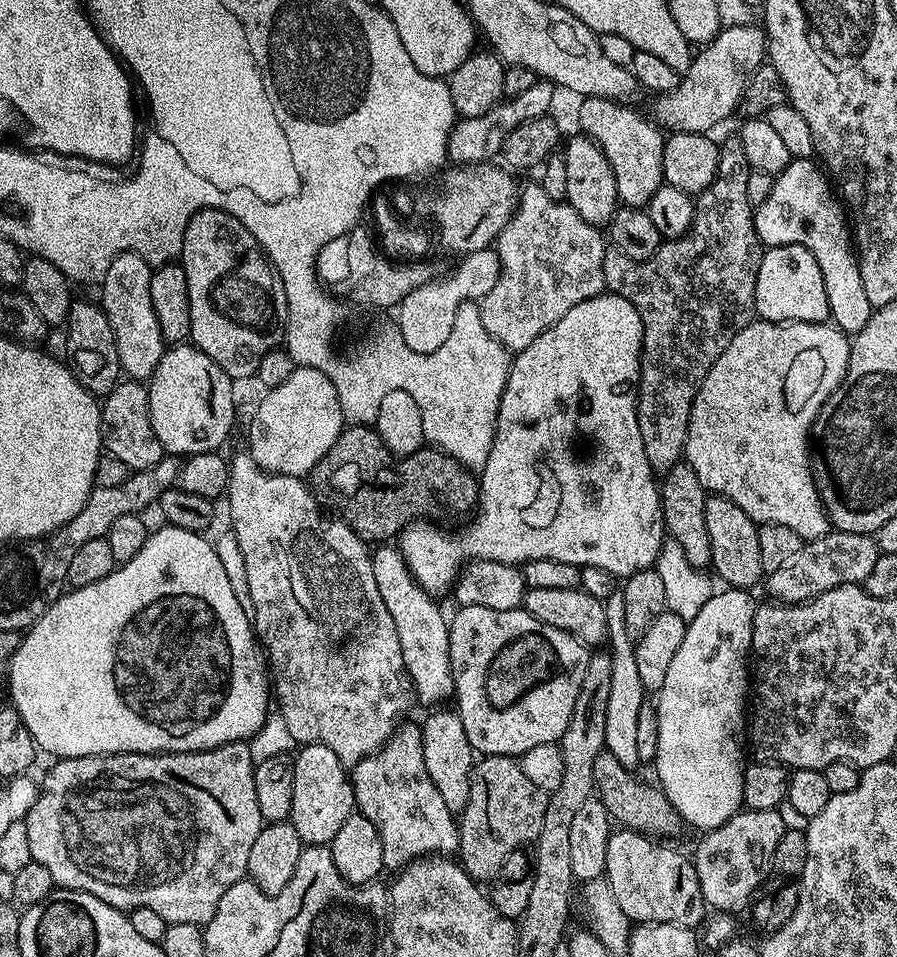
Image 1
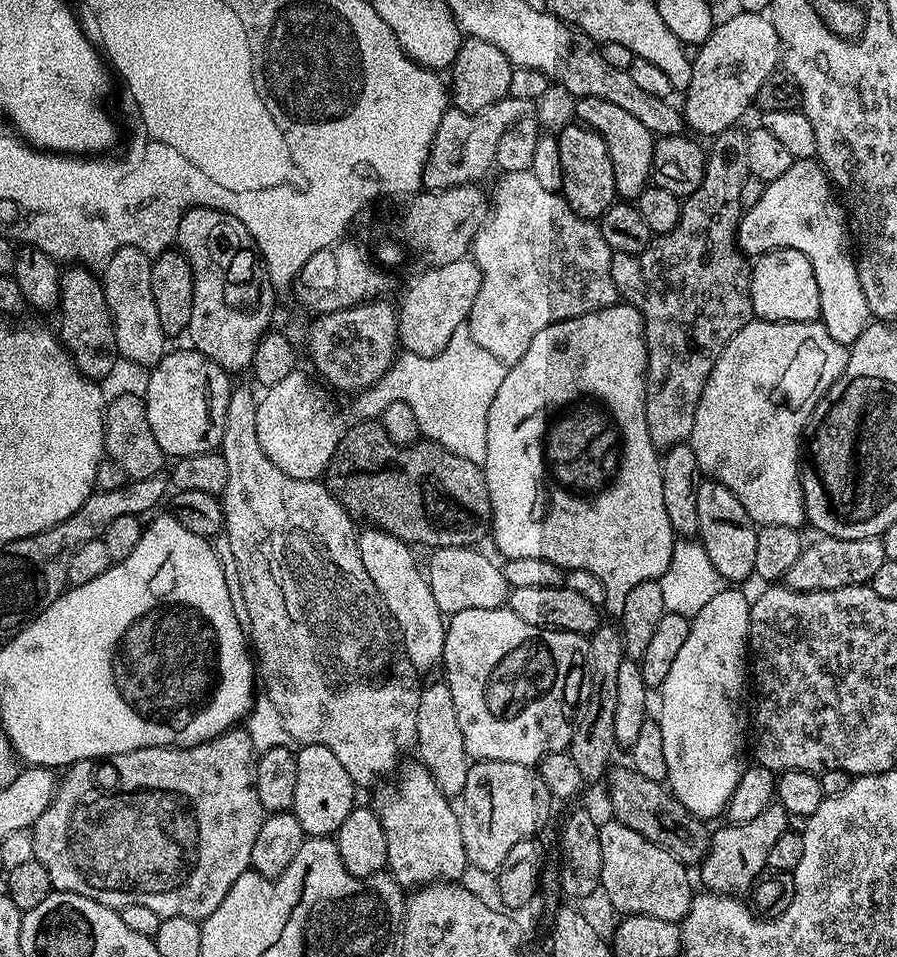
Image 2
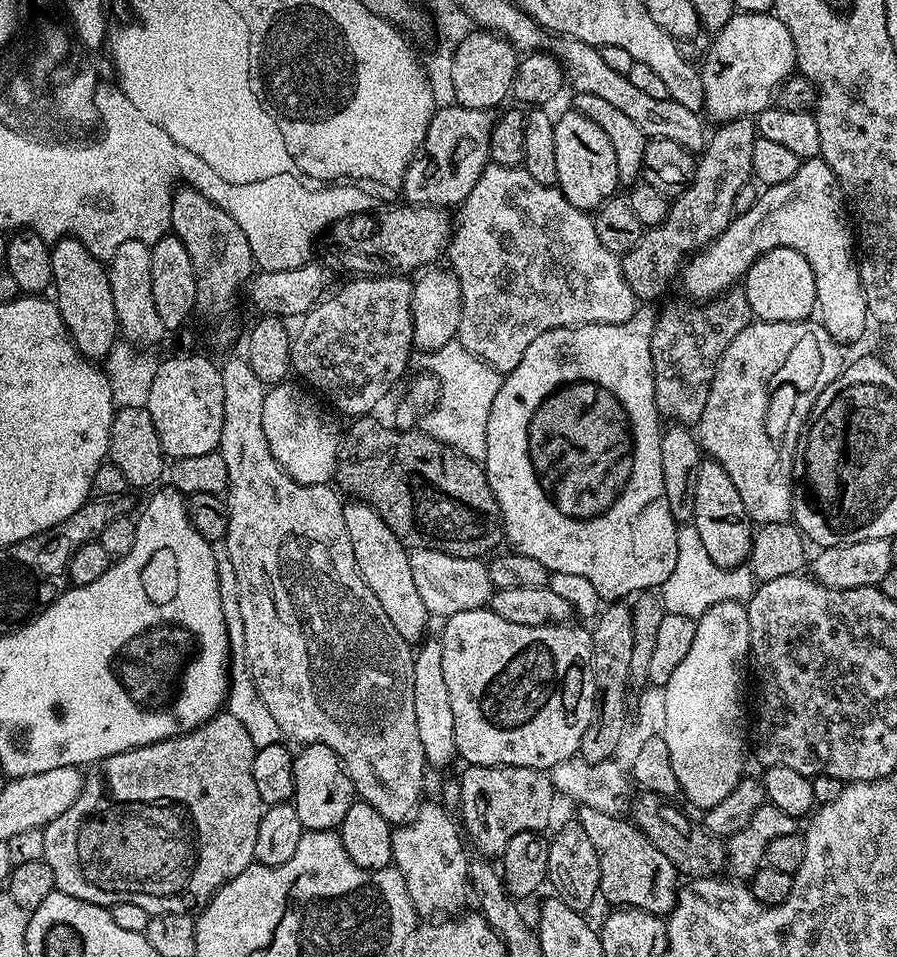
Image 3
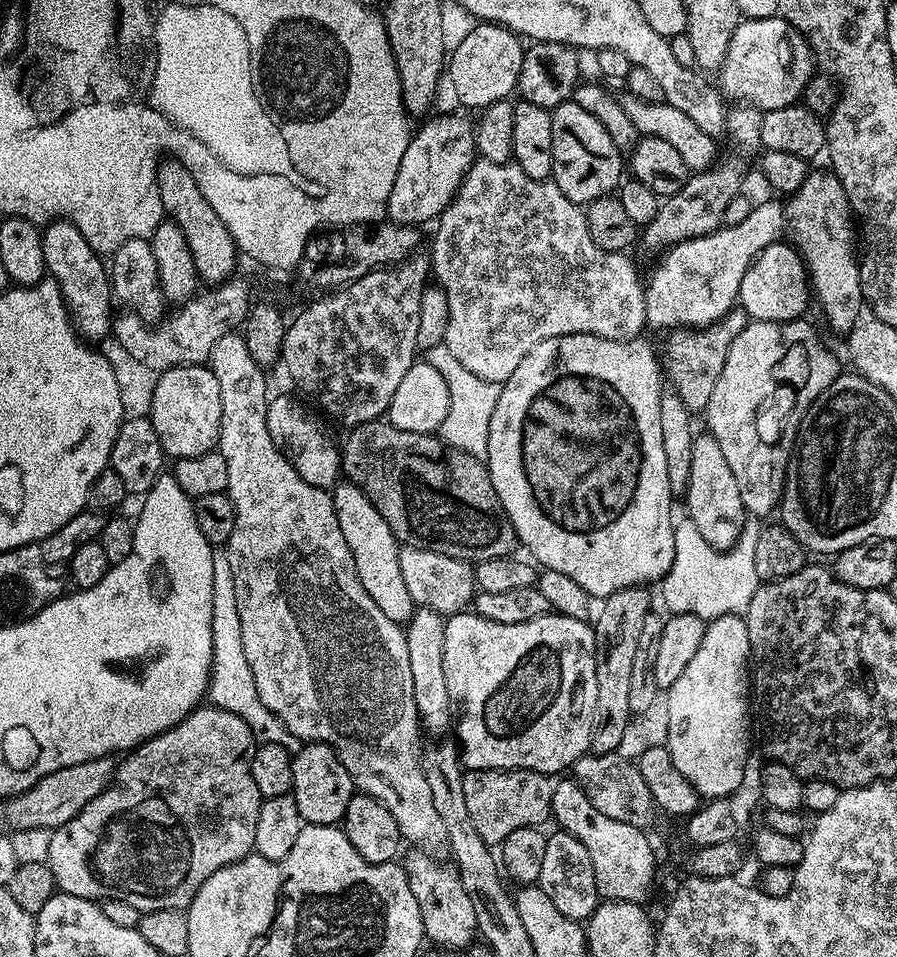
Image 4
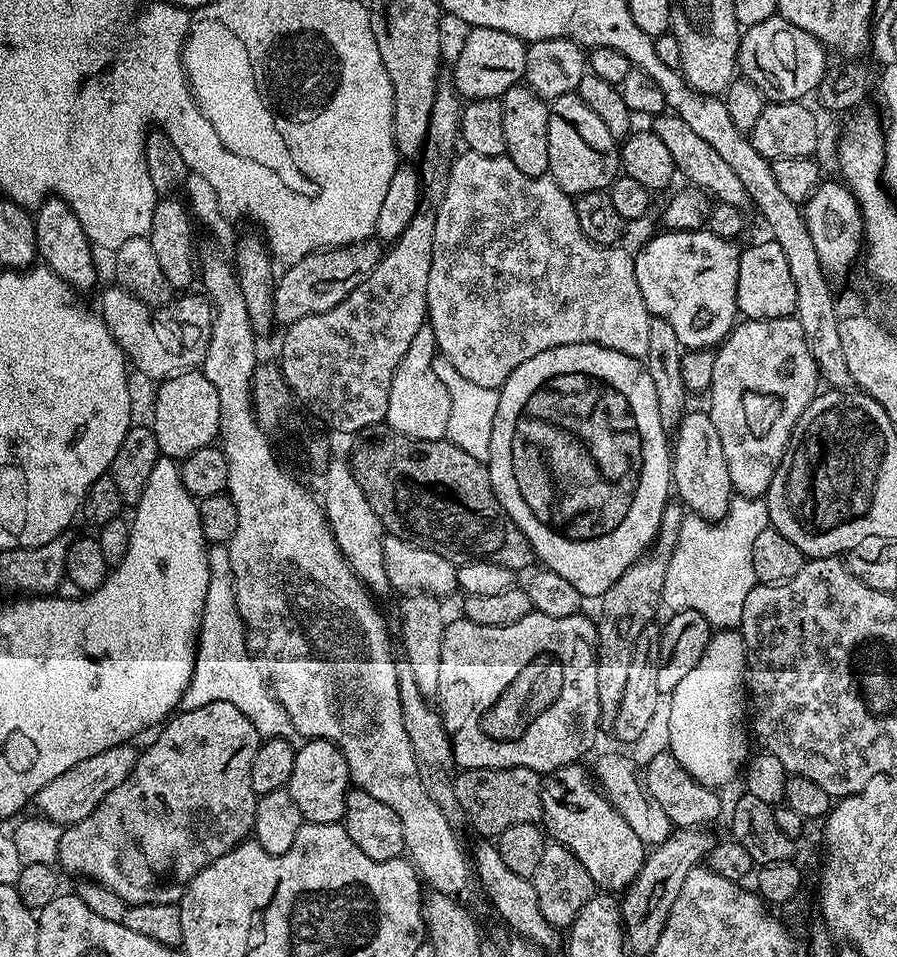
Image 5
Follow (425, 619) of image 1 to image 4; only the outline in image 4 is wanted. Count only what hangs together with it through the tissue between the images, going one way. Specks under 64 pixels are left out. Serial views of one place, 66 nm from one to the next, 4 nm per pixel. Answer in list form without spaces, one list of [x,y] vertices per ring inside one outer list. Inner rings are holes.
[[[337,483],[331,489],[330,495],[334,514],[338,516],[338,526],[342,528],[342,538],[346,538],[346,546],[350,546],[354,570],[362,586],[366,586],[366,594],[374,598],[374,603],[382,610],[382,614],[386,614],[386,618],[407,622],[413,614],[414,605],[410,590],[406,590],[406,582],[402,579],[402,566],[398,566],[401,545],[390,526],[386,526],[386,518],[378,514],[374,502],[366,498],[366,494],[357,484]]]

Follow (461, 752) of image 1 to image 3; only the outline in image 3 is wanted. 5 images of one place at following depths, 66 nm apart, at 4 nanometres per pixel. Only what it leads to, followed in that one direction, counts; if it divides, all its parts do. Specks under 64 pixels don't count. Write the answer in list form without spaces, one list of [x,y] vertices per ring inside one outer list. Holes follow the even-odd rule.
[[[428,638],[415,649],[414,662],[414,718],[418,722],[418,742],[422,742],[425,761],[436,768],[444,768],[451,760],[457,759],[454,742],[454,710],[450,707],[450,690],[446,690],[446,677],[442,671],[442,642]]]

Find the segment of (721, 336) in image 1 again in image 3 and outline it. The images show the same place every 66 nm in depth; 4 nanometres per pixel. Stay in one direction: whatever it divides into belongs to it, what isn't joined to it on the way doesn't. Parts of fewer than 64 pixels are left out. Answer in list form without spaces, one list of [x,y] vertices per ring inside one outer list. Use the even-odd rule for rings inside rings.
[[[741,118],[730,120],[719,125],[716,133],[711,133],[702,155],[696,162],[696,173],[690,182],[690,186],[683,194],[671,201],[666,218],[658,226],[647,229],[644,237],[634,246],[634,250],[623,253],[620,265],[624,280],[630,286],[632,293],[636,295],[637,301],[652,302],[656,300],[672,284],[676,271],[681,271],[682,265],[688,257],[699,252],[701,248],[707,248],[726,230],[734,215],[734,197],[738,190],[753,179],[752,159],[754,158],[754,142],[758,135],[756,125],[751,119]],[[728,290],[707,302],[672,304],[657,315],[650,342],[656,409],[665,421],[699,425],[718,362],[743,328],[753,323],[750,302],[743,290]]]

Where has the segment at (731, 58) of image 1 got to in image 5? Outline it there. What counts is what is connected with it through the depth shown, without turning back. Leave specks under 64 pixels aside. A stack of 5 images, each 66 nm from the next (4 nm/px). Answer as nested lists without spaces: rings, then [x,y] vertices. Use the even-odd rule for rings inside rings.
[[[777,14],[752,28],[744,28],[740,38],[738,68],[743,79],[760,91],[765,101],[800,102],[819,89],[824,73],[829,71],[829,53],[818,38],[798,30],[790,21]]]

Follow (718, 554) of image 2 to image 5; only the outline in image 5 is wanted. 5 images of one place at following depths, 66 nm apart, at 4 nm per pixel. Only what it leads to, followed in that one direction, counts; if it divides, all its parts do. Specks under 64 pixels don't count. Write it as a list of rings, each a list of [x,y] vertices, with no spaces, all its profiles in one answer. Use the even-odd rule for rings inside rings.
[[[685,411],[684,417],[674,429],[674,439],[670,444],[674,492],[675,495],[680,495],[679,503],[691,515],[715,522],[728,513],[734,499],[730,466],[726,466],[726,454],[722,454],[722,441],[719,440],[718,430],[714,430],[714,422],[707,411],[692,411]]]

